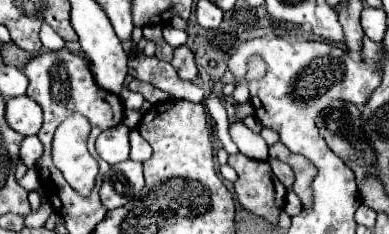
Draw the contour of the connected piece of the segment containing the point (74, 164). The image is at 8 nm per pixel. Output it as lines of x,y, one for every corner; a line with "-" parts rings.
72,114
58,126
52,142
54,164
80,196
88,196
92,192
98,176
98,162
86,148
88,134
88,120
80,114

